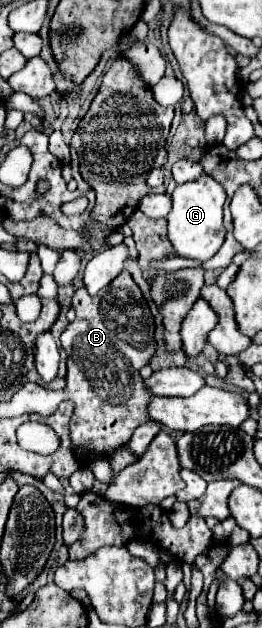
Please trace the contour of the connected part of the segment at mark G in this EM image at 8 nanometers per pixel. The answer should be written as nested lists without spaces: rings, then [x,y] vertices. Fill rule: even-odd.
[[[201,175],[195,181],[175,187],[175,191],[171,193],[173,207],[165,219],[167,219],[167,239],[177,257],[207,261],[219,251],[225,239],[225,227],[223,227],[225,199],[227,199],[225,189],[209,175]]]

